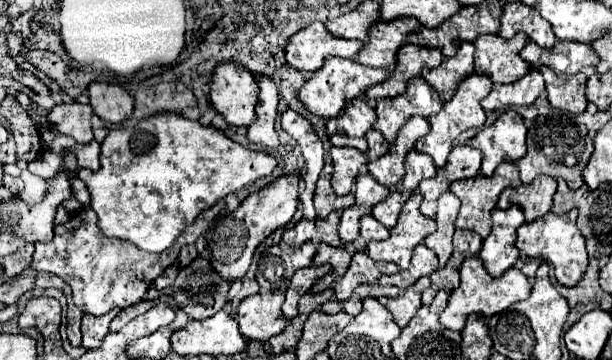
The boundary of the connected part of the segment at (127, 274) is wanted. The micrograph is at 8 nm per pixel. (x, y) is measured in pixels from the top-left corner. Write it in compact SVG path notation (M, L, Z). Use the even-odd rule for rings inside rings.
M219 205L209 207L195 219L195 223L185 227L185 231L173 243L173 247L165 249L159 255L149 255L139 251L131 243L105 237L97 225L95 211L87 207L81 209L77 215L73 215L67 225L57 225L53 241L35 245L31 267L61 277L71 287L73 303L83 313L103 315L115 307L125 309L145 299L145 293L153 285L155 277L159 277L161 271L165 271L165 267L169 267L177 259L177 251L185 243L195 243L195 239L207 229L207 221L211 217L217 217L219 211L221 211Z

